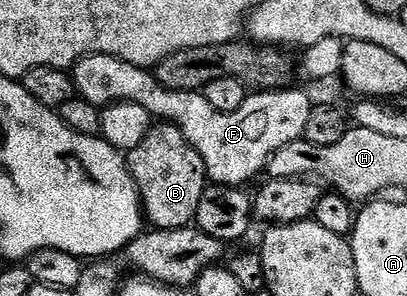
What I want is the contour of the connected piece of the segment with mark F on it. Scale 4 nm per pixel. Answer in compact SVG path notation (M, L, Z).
M87 54L80 59L70 70L72 82L76 86L79 98L101 108L111 106L113 102L133 102L142 104L146 112L150 112L153 119L172 122L184 133L184 139L202 156L206 164L209 183L218 186L247 187L251 178L256 178L265 173L272 154L278 152L292 141L303 139L306 132L306 120L310 120L310 112L314 105L300 90L284 90L281 94L273 92L252 92L247 100L238 108L238 112L218 112L213 108L210 100L206 100L203 92L191 90L190 92L178 92L165 86L161 86L155 73L151 69L135 66L126 60L118 60L114 56L102 56L101 54Z

